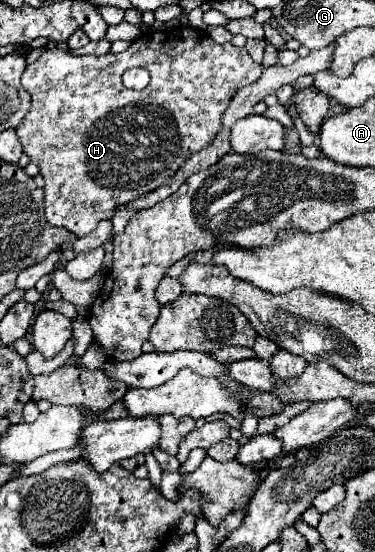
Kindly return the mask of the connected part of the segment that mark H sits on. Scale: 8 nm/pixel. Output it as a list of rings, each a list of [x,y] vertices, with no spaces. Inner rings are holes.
[[[173,26],[173,28],[165,28],[165,30],[151,30],[145,32],[141,38],[133,40],[133,44],[121,52],[121,54],[105,54],[105,56],[69,56],[69,50],[47,50],[43,52],[31,66],[25,68],[23,76],[21,76],[21,84],[23,88],[31,94],[31,108],[25,114],[25,118],[21,120],[21,124],[17,126],[17,138],[23,146],[23,152],[29,156],[29,160],[33,164],[39,166],[41,176],[45,178],[45,216],[47,222],[51,226],[63,226],[69,232],[77,234],[77,236],[87,236],[91,230],[95,230],[95,226],[101,220],[111,220],[113,212],[117,212],[119,206],[133,202],[153,190],[157,190],[159,186],[165,184],[165,180],[173,178],[175,172],[181,168],[181,164],[193,154],[199,152],[201,148],[207,148],[213,140],[215,134],[221,128],[221,116],[229,106],[231,94],[237,92],[241,86],[249,86],[253,82],[259,80],[263,72],[263,64],[257,64],[249,52],[245,48],[237,48],[233,44],[215,44],[207,32],[203,30],[195,30],[195,28],[187,28],[187,26]],[[131,66],[139,66],[145,68],[151,74],[151,82],[147,84],[147,88],[135,92],[135,90],[127,90],[123,84],[123,74],[125,70],[129,70]]]

